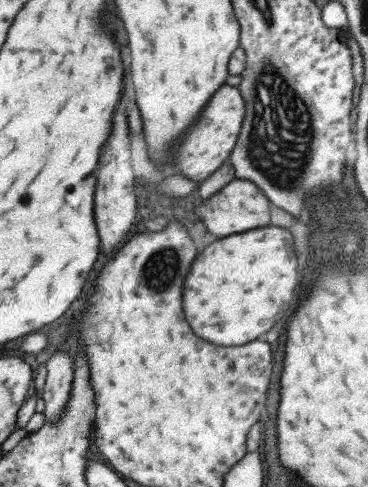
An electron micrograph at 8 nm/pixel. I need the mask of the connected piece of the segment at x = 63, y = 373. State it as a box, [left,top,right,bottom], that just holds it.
[42,350,76,424]

